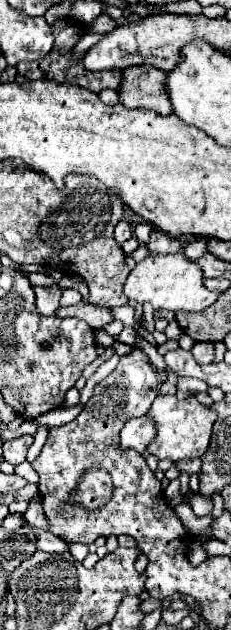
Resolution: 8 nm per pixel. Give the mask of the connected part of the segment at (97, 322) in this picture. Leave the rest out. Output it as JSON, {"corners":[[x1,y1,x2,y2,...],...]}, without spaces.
{"corners":[[79,302,79,304,69,306,69,308,59,308,55,312,55,316,59,316,59,318,79,318,79,320,85,320,93,330,103,328,107,322,113,320,113,316,111,316,111,312,107,308,99,308,99,306,85,304,85,302]]}

